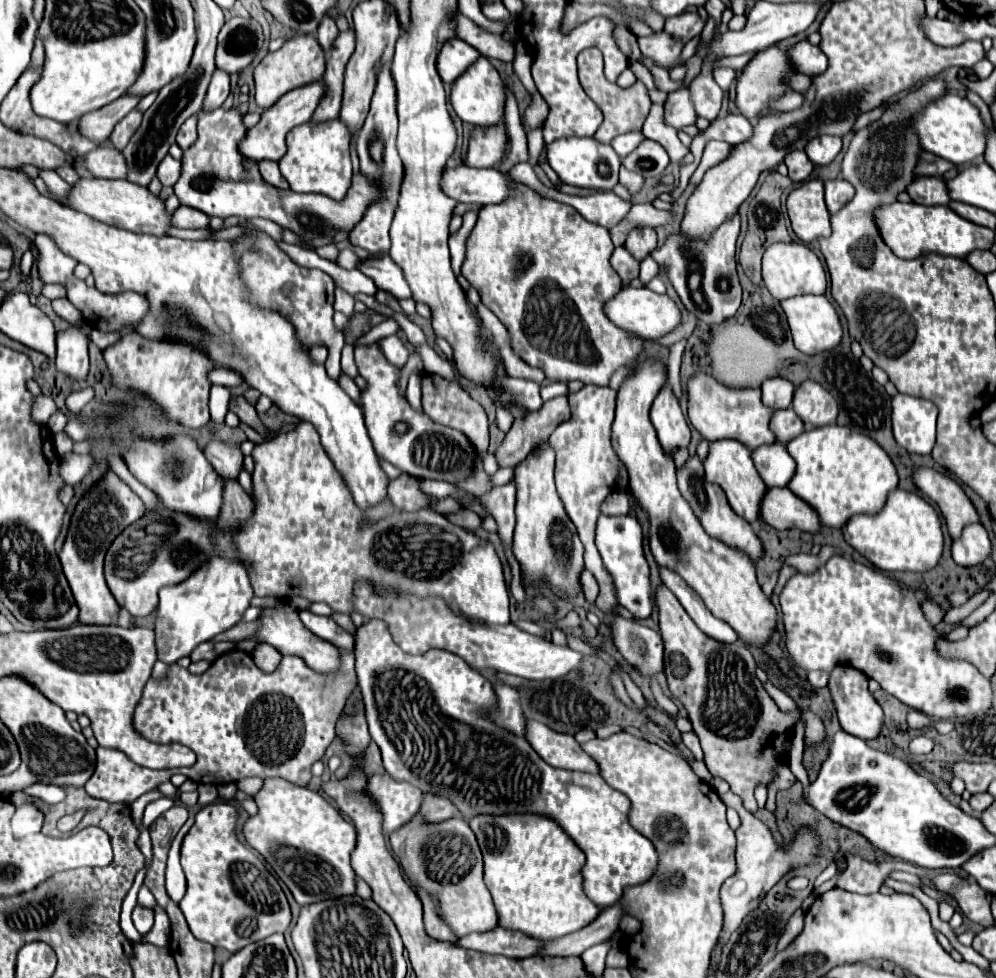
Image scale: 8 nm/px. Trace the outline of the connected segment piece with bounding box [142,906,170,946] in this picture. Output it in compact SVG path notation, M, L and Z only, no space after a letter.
M156 906L156 922L154 922L154 928L142 938L142 942L150 942L150 944L156 944L156 946L168 946L168 940L170 940L170 920Z

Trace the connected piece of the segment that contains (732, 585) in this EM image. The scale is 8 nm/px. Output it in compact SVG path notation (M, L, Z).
M650 358L650 360L640 362L638 366L634 366L632 374L618 388L616 420L612 426L612 446L628 470L630 492L636 498L636 502L650 516L650 550L652 550L658 566L674 570L690 588L694 588L700 594L700 598L704 600L704 604L708 606L708 610L712 610L712 614L716 618L730 624L736 630L736 634L740 636L740 640L746 642L746 646L756 646L756 648L766 646L772 638L772 632L776 630L776 608L770 602L770 598L762 592L762 588L758 586L754 564L748 562L746 560L748 556L744 556L742 552L726 548L726 544L720 544L718 540L708 538L708 534L704 532L700 522L696 522L692 508L682 498L682 494L676 486L674 460L668 460L668 456L664 456L664 450L660 448L660 442L656 440L656 432L652 428L652 422L648 420L650 406L652 406L656 394L662 390L664 384L666 384L666 366L658 358Z

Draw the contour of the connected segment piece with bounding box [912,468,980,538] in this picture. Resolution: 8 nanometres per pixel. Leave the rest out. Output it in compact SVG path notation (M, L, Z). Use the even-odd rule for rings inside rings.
M918 468L912 474L912 482L922 494L926 494L940 508L952 538L960 536L964 524L980 522L972 502L950 476L940 474L932 468Z

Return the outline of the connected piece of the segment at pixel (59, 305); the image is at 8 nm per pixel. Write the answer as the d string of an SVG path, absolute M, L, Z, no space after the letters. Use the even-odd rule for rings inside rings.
M68 298L52 300L52 308L54 308L54 312L56 312L60 318L64 318L64 320L70 322L70 324L78 324L78 322L82 322L82 314L80 314L80 310L76 310L76 308L70 304Z

